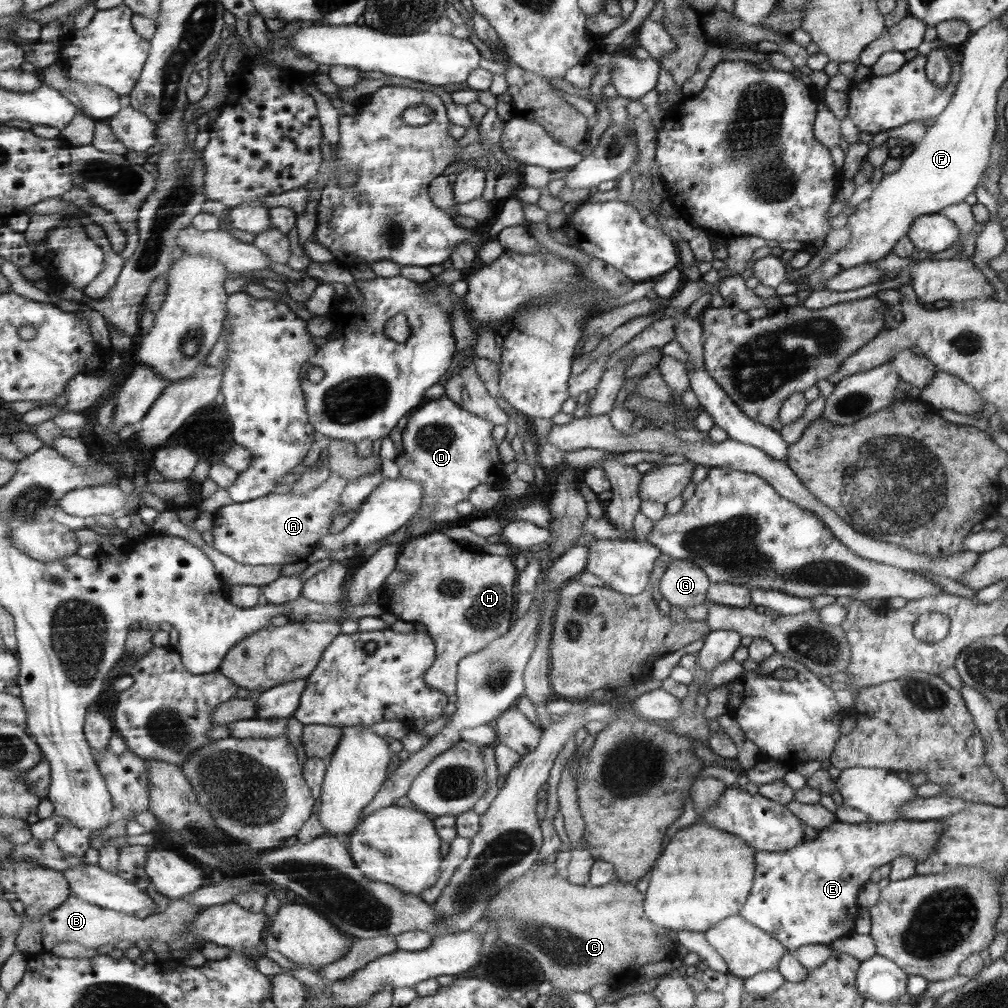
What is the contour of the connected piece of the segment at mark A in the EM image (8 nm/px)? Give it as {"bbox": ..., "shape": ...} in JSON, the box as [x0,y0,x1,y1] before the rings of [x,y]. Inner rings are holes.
{"bbox":[213,472,346,567],"shape":[[[331,472],[322,485],[303,495],[270,493],[248,502],[225,505],[216,512],[213,521],[215,549],[250,566],[283,567],[303,562],[330,532],[346,485],[344,477]]]}

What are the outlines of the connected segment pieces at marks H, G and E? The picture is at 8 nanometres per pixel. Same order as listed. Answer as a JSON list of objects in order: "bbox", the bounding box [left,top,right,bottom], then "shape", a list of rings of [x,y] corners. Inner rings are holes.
[{"bbox":[380,530,518,696],"shape":[[[435,530],[433,533],[427,533],[426,536],[419,536],[404,541],[403,548],[401,548],[398,559],[396,559],[396,570],[408,574],[408,581],[404,581],[404,583],[400,583],[398,587],[392,587],[392,589],[383,588],[380,594],[380,606],[382,606],[382,609],[387,609],[388,612],[395,614],[400,621],[412,624],[420,623],[426,626],[425,631],[433,638],[433,641],[436,642],[436,662],[429,668],[428,674],[425,675],[425,680],[434,689],[440,690],[440,692],[446,694],[446,696],[454,695],[457,689],[458,663],[460,660],[482,650],[486,645],[490,644],[490,642],[500,638],[500,636],[508,632],[510,620],[512,620],[512,610],[515,610],[512,586],[516,584],[516,576],[518,576],[518,574],[516,574],[516,566],[514,566],[514,564],[515,562],[512,562],[512,558],[482,554],[482,550],[472,550],[466,545],[460,544],[456,540],[443,535],[439,530]]]},{"bbox":[659,560,712,609],"shape":[[[673,560],[664,572],[659,591],[671,607],[684,609],[704,605],[712,582],[701,566],[688,560]]]},{"bbox":[739,819,943,952],"shape":[[[904,819],[891,820],[890,822],[876,823],[872,821],[861,822],[858,824],[852,824],[849,822],[834,821],[830,826],[821,828],[818,831],[818,835],[813,840],[804,838],[802,844],[792,848],[786,849],[782,852],[760,852],[756,851],[756,878],[753,882],[752,891],[749,894],[748,902],[741,908],[739,915],[745,918],[748,922],[751,922],[754,926],[761,928],[764,932],[769,932],[773,937],[777,937],[782,944],[786,945],[786,948],[790,952],[798,950],[801,946],[809,944],[830,944],[839,937],[846,937],[853,932],[855,920],[860,916],[860,906],[856,903],[858,892],[862,892],[862,886],[871,880],[871,872],[874,872],[876,868],[883,864],[888,864],[894,859],[905,854],[915,858],[917,862],[922,862],[928,858],[928,855],[934,852],[934,847],[938,843],[938,839],[943,835],[943,824],[936,821],[909,821]]]}]

